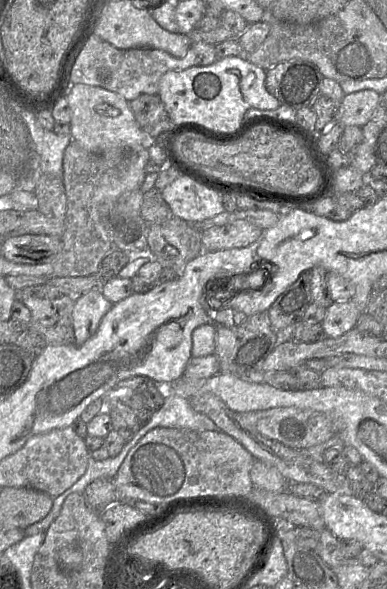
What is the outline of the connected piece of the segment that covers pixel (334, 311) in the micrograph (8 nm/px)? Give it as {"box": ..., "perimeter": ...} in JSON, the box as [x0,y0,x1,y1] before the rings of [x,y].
{"box":[321,300,362,338],"perimeter":[[[352,300],[333,302],[321,322],[327,338],[338,338],[353,329],[362,312]]]}

